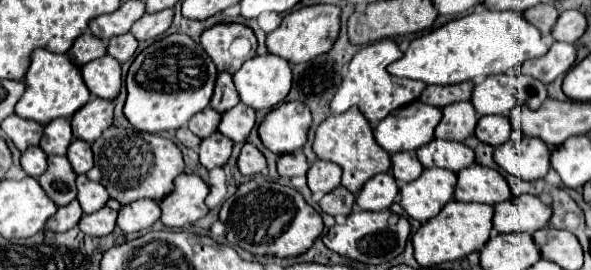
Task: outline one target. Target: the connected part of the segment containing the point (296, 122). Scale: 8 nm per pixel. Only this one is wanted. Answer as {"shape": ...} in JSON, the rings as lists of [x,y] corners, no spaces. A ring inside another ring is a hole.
{"shape":[[[283,102],[259,124],[259,138],[273,154],[291,154],[307,142],[309,126],[311,112],[303,102]]]}

